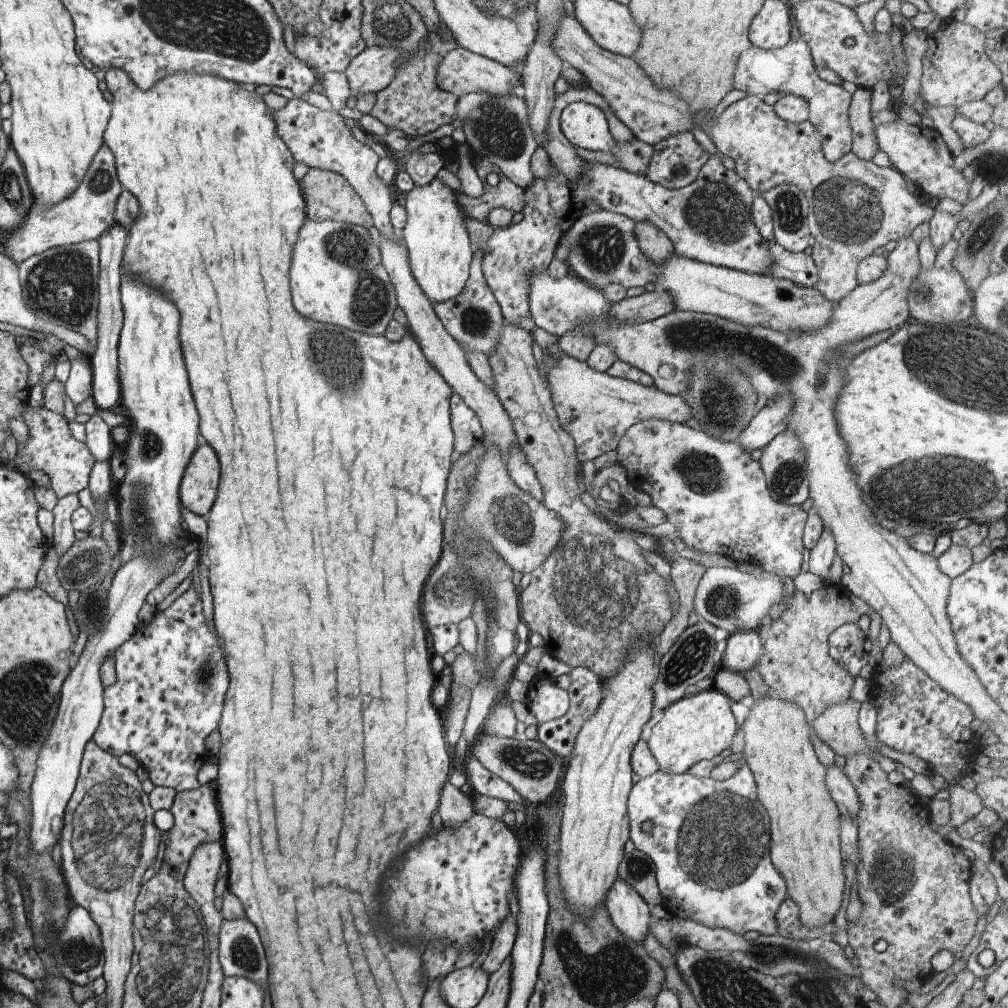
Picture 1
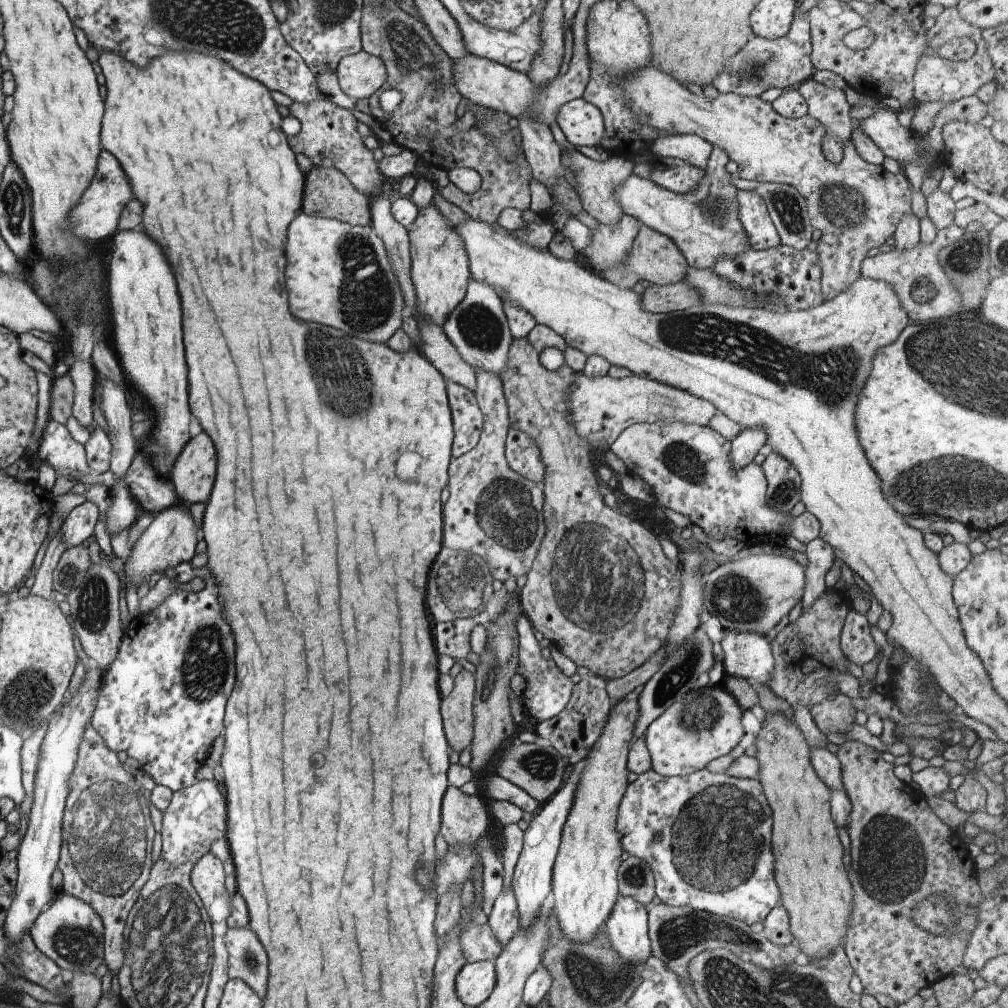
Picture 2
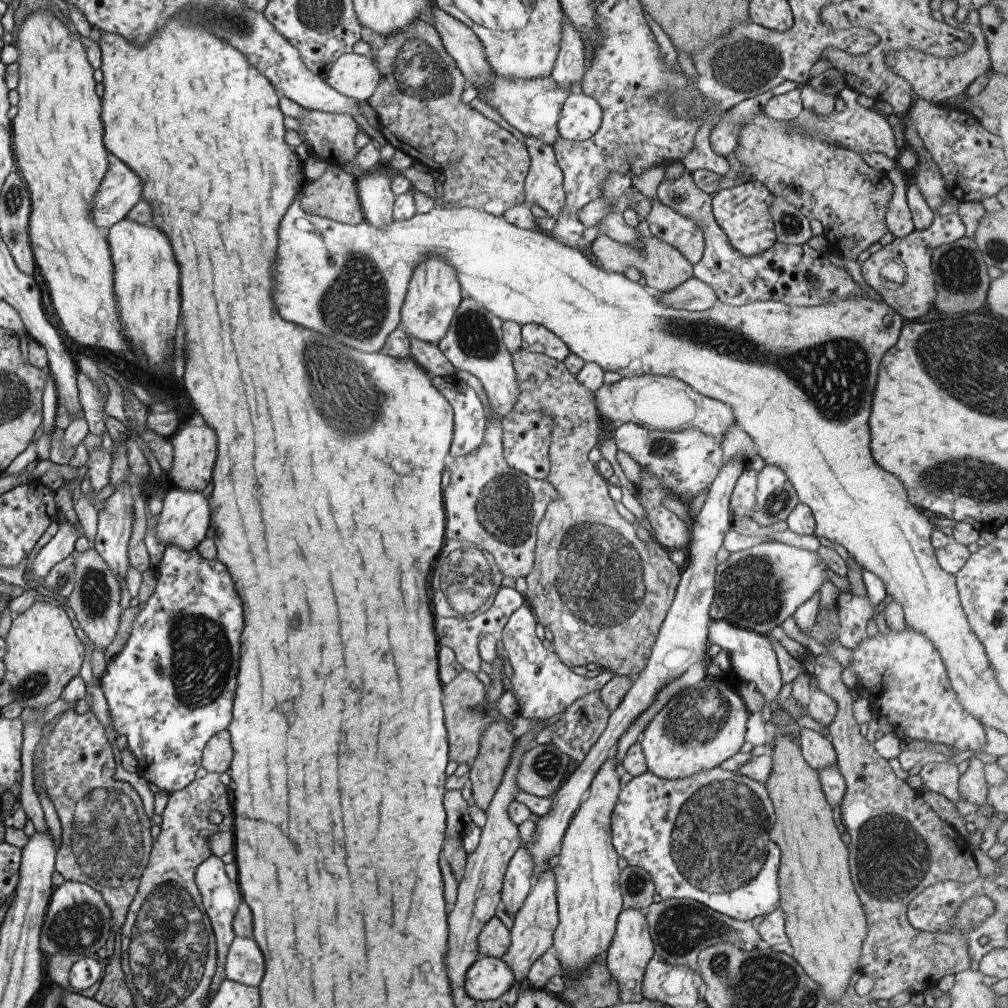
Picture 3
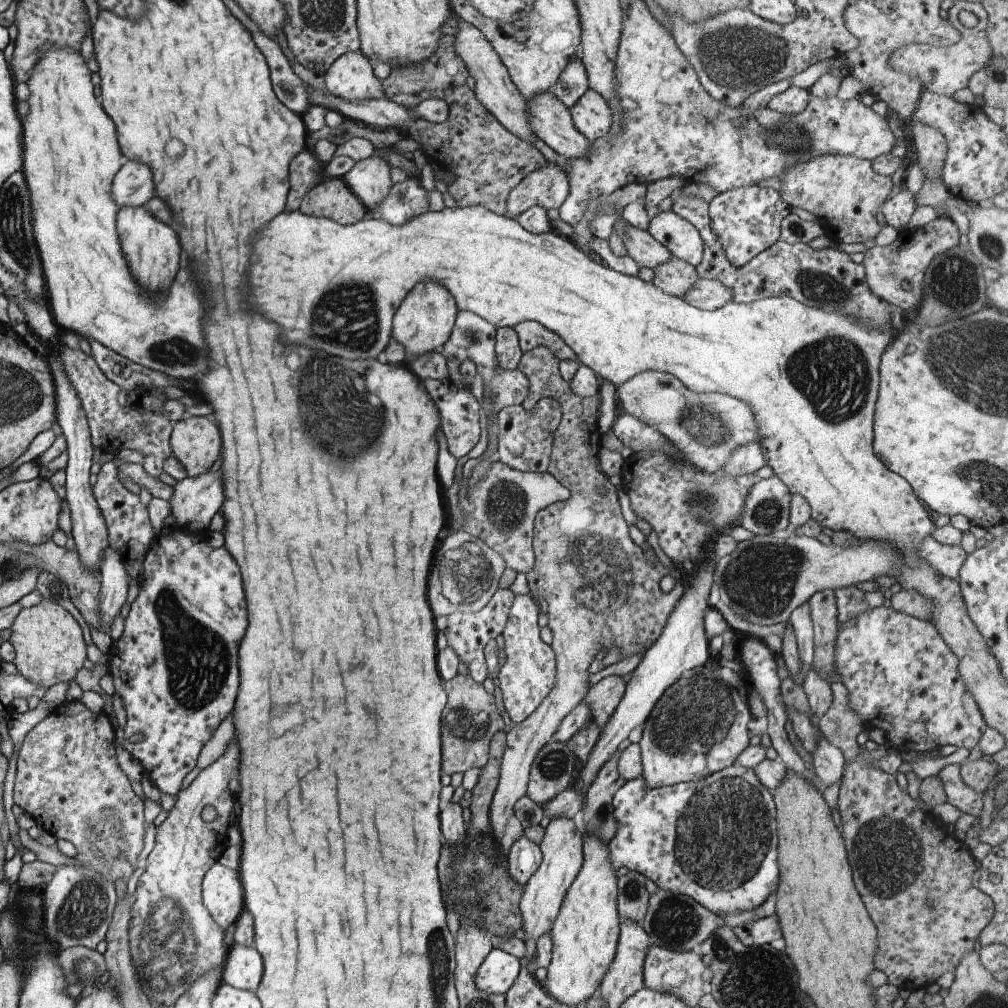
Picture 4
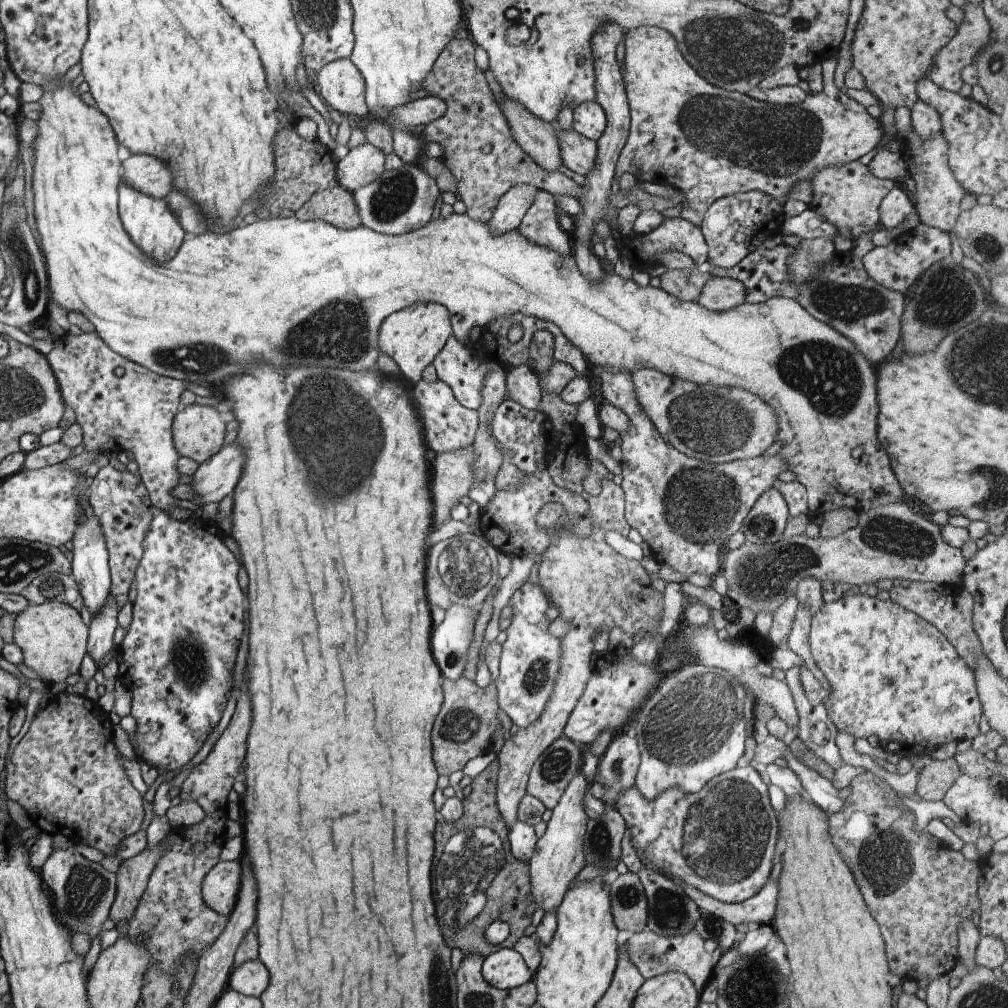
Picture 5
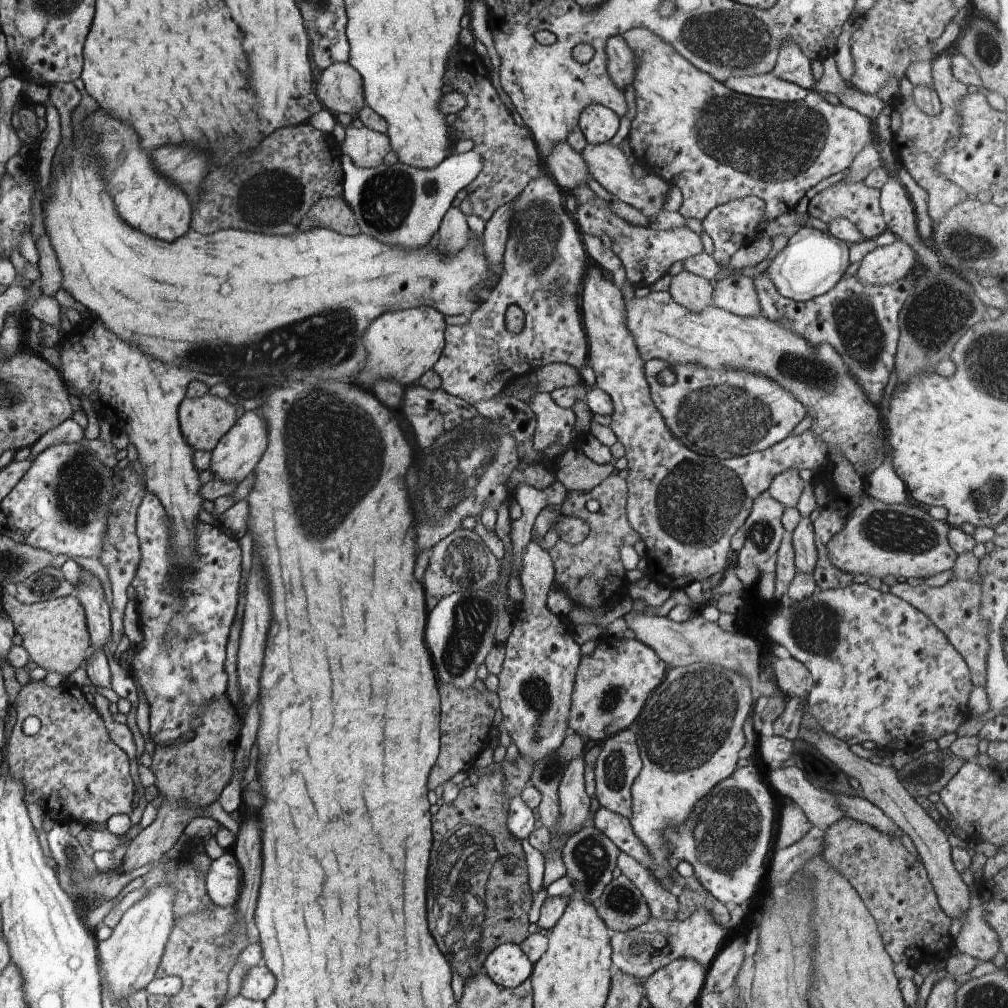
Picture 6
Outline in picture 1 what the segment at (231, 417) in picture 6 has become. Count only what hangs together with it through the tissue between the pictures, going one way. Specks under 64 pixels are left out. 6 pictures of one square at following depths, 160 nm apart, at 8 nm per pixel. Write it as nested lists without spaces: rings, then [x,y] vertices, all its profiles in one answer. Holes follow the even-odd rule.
[[[202,444],[192,455],[181,482],[181,504],[207,518],[214,506],[220,482],[220,466],[214,450]]]

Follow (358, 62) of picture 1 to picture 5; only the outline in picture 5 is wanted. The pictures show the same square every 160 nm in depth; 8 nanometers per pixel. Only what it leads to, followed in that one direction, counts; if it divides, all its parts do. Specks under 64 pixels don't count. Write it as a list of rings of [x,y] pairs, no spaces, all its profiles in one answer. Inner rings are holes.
[[[349,58],[324,66],[318,71],[316,84],[322,101],[338,112],[354,116],[370,114],[365,101],[365,80]]]

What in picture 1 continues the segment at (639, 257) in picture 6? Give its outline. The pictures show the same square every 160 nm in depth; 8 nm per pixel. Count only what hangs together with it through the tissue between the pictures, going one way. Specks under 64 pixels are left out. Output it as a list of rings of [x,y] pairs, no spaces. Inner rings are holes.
[[[720,155],[710,156],[708,162],[700,169],[697,179],[693,184],[681,189],[667,189],[658,183],[648,180],[646,176],[629,173],[620,167],[613,167],[600,162],[588,163],[583,172],[583,181],[571,181],[557,166],[551,164],[549,178],[534,179],[534,182],[525,190],[524,206],[521,210],[522,220],[517,224],[507,227],[495,227],[492,236],[484,248],[481,269],[490,290],[494,293],[498,304],[501,306],[503,318],[528,332],[535,327],[534,319],[529,311],[530,279],[534,272],[548,271],[554,252],[565,232],[582,215],[582,210],[587,203],[598,205],[601,210],[614,211],[615,213],[630,217],[636,223],[648,221],[668,235],[674,244],[675,252],[688,259],[694,259],[706,264],[736,269],[737,271],[768,275],[773,265],[773,256],[770,245],[762,238],[758,227],[752,220],[751,206],[756,194],[750,185],[744,181],[734,170],[728,170],[721,161]]]

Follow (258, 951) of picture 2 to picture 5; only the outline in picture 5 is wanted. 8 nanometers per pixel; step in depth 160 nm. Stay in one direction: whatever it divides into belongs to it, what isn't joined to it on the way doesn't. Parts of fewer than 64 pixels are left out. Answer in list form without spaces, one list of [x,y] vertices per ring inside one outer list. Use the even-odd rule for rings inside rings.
[[[260,960],[243,962],[231,971],[229,987],[240,994],[260,997],[268,986],[268,970]]]

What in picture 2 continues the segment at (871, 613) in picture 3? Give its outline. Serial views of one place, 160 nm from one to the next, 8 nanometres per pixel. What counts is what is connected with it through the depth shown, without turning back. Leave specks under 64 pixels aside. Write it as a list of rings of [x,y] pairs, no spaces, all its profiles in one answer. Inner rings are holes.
[[[850,609],[840,635],[841,651],[848,661],[864,666],[876,657],[878,643],[870,633],[871,625],[866,616]]]

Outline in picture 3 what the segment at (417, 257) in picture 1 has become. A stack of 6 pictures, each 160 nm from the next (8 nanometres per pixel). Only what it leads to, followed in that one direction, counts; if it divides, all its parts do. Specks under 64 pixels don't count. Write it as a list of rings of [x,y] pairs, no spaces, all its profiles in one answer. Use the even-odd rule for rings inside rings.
[[[430,255],[419,262],[412,273],[401,306],[401,324],[408,336],[438,344],[444,338],[463,297],[455,268],[441,256]]]

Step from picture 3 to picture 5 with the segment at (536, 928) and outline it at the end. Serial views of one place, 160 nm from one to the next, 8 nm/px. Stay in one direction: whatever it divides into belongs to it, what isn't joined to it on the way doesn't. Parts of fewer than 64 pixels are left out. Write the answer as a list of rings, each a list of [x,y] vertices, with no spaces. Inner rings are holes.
[[[578,772],[570,781],[558,804],[552,809],[546,830],[538,838],[535,853],[529,862],[531,893],[534,902],[544,910],[545,914],[557,911],[564,900],[565,892],[585,867],[583,840],[589,817],[583,806],[583,796],[588,788],[587,779]]]

